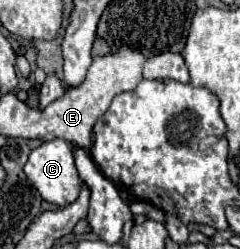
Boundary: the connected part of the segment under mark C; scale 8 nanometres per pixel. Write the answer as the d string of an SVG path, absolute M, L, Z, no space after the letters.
M65 139L45 141L37 149L33 149L29 155L29 161L25 165L25 175L33 183L33 187L39 191L39 195L57 207L65 207L65 205L73 203L83 187L81 177L77 175L77 169L73 163L71 143Z

